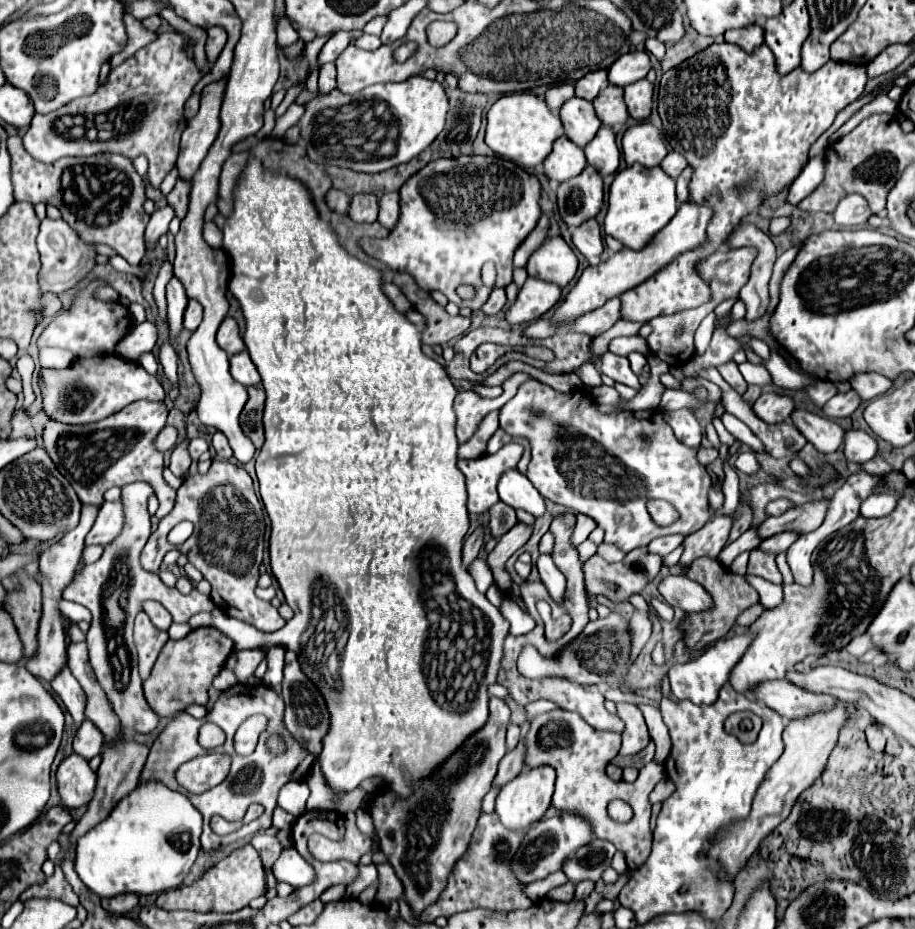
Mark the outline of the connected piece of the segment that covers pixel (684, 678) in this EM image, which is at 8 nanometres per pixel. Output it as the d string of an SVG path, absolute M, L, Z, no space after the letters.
M735 634L731 638L719 640L713 646L709 646L707 650L703 650L703 654L687 664L675 664L669 668L669 682L671 682L671 692L677 700L691 700L693 704L713 704L719 696L721 686L727 682L729 672L733 670L733 666L737 664L737 660L743 656L745 648L749 646L749 636L745 634Z

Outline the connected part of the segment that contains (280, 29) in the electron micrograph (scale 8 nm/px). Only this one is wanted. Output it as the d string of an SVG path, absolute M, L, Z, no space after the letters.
M277 18L277 44L279 46L289 46L299 40L299 34L293 30L287 18Z

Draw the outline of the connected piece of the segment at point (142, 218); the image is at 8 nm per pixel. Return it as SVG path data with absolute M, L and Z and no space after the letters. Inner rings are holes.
M19 136L7 140L13 166L13 186L15 200L29 204L53 204L61 210L63 220L81 236L83 242L107 244L119 256L123 256L131 266L139 266L145 256L143 232L149 216L143 212L145 182L133 170L131 160L115 154L95 154L89 158L61 158L53 164L43 164L35 160L25 148ZM101 208L121 208L111 216L111 222L97 226L101 222Z

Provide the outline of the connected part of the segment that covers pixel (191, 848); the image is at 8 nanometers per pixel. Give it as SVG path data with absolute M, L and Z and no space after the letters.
M139 784L125 800L113 808L113 812L95 828L91 828L77 844L75 870L89 890L99 898L111 898L125 892L133 894L157 894L183 884L191 872L197 854L201 850L201 812L181 792L169 790L163 784Z

